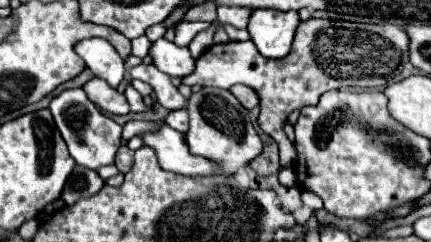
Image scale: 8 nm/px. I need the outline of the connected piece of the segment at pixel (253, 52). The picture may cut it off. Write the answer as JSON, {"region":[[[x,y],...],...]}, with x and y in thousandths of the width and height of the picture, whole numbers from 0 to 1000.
{"region":[[[724,74],[724,83],[710,83],[691,107],[677,215],[664,240],[650,240],[650,248],[608,240],[608,223],[599,223],[589,174],[580,174],[580,165],[497,182],[455,248],[455,289],[441,314],[422,322],[422,339],[436,355],[459,347],[459,355],[497,355],[497,364],[534,364],[543,347],[571,347],[585,372],[594,372],[603,397],[599,512],[617,554],[626,554],[645,587],[650,686],[677,694],[682,653],[687,653],[687,620],[654,537],[668,471],[677,455],[696,455],[705,438],[738,430],[742,397],[766,372],[807,364],[807,355],[896,364],[933,298],[937,264],[947,264],[947,182],[951,182],[951,157],[947,157],[942,124],[928,107],[914,107],[914,99],[826,99],[826,91],[766,91],[766,83]]]}

